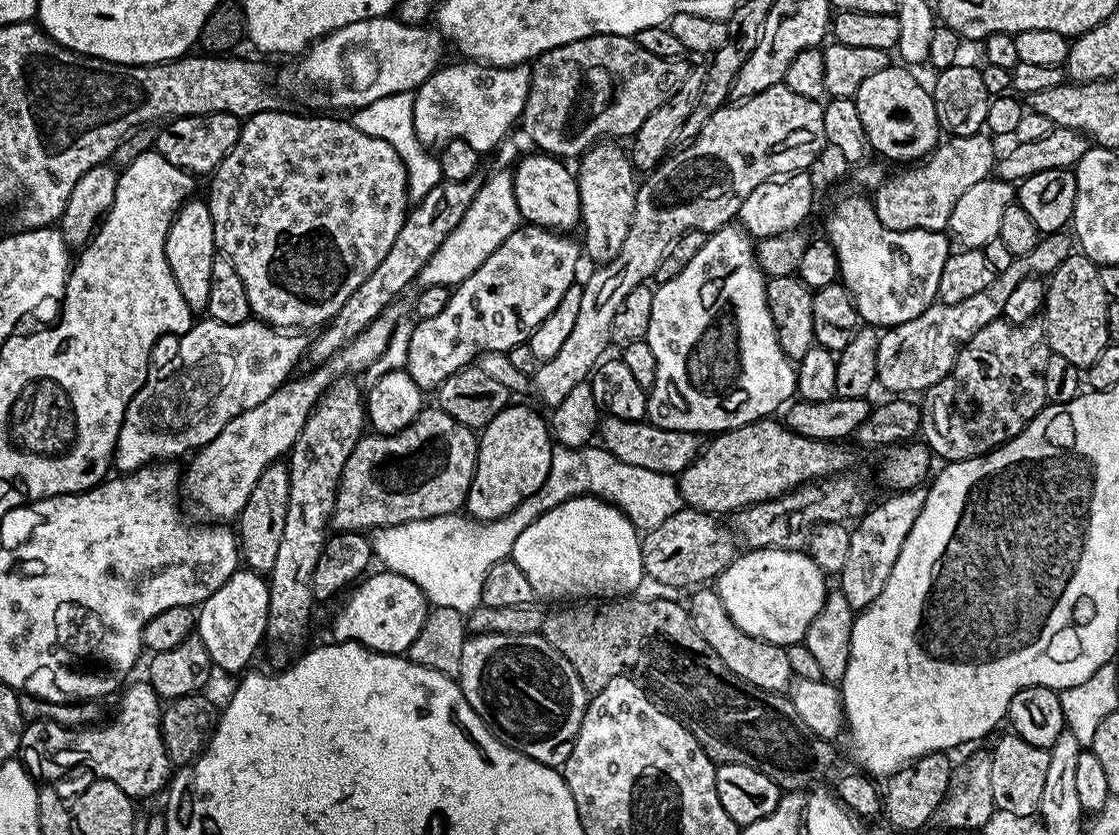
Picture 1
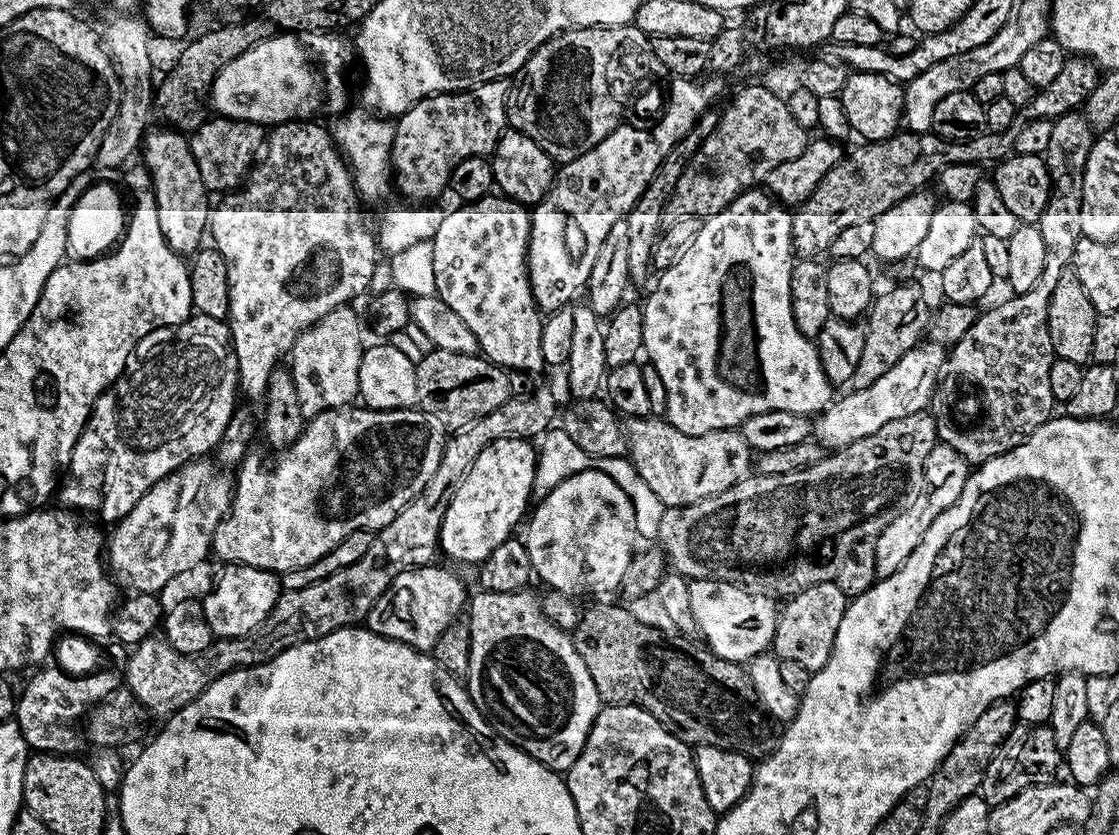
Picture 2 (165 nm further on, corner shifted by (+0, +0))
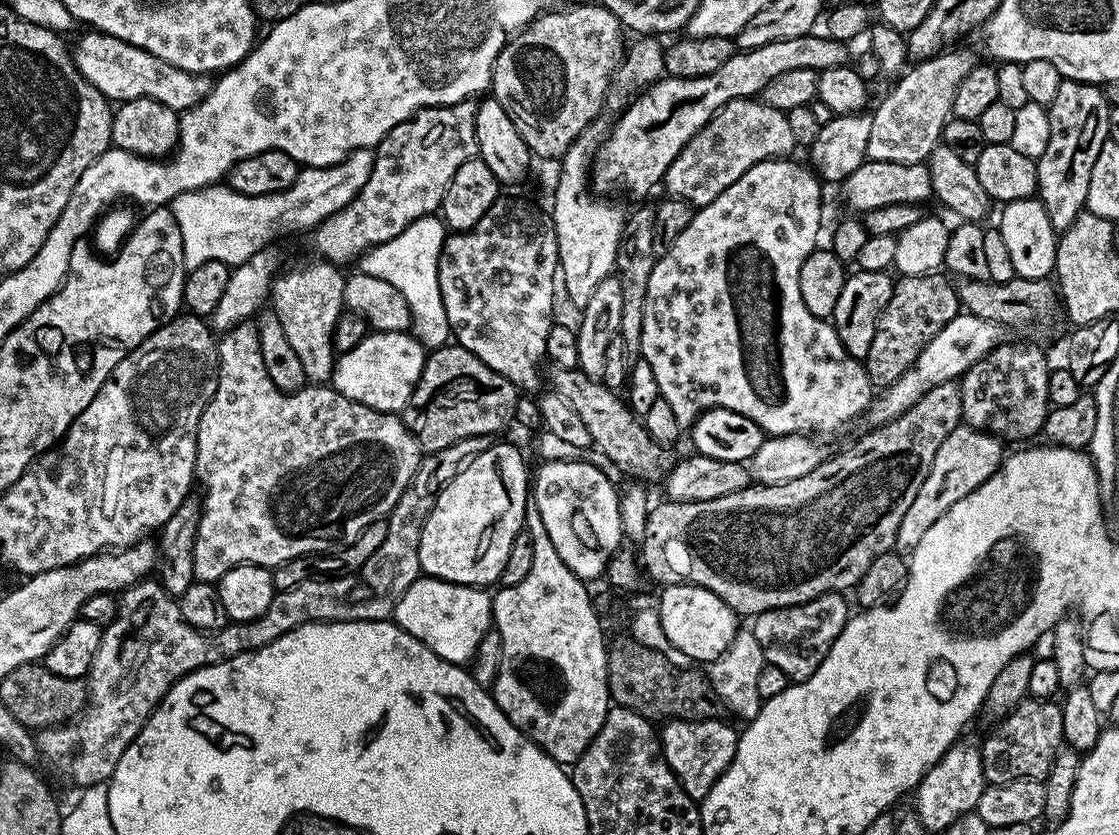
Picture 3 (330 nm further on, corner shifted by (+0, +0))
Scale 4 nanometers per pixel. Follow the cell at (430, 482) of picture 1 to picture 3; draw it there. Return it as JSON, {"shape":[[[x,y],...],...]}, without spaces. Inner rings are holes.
{"shape":[[[245,322],[231,328],[219,337],[220,369],[218,370],[218,382],[214,390],[214,398],[202,410],[202,418],[198,422],[196,431],[196,474],[198,484],[204,487],[202,495],[202,511],[200,525],[194,542],[194,574],[196,580],[218,582],[222,574],[226,574],[234,566],[239,564],[257,564],[263,568],[275,570],[287,560],[299,560],[311,557],[311,552],[336,552],[348,547],[349,544],[362,534],[370,522],[382,520],[387,517],[392,508],[398,502],[398,498],[406,490],[406,486],[414,478],[416,468],[422,459],[422,449],[417,440],[412,437],[408,427],[404,425],[399,415],[391,412],[375,412],[370,406],[362,402],[354,402],[350,398],[340,396],[340,416],[311,416],[312,407],[316,404],[316,396],[311,392],[311,387],[305,386],[299,392],[283,392],[270,382],[266,374],[266,366],[262,366],[262,354],[258,346],[258,334],[256,325]]]}

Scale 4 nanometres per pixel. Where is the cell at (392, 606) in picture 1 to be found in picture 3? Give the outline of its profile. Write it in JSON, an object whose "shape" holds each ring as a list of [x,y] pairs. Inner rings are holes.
{"shape":[[[421,575],[397,602],[394,623],[434,650],[438,658],[464,666],[476,655],[482,638],[493,627],[492,596],[482,588],[451,584],[435,580],[433,576]]]}

